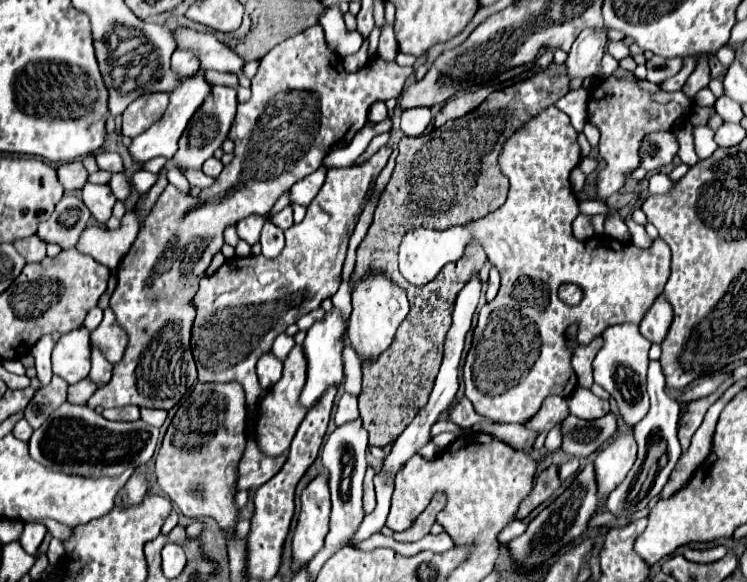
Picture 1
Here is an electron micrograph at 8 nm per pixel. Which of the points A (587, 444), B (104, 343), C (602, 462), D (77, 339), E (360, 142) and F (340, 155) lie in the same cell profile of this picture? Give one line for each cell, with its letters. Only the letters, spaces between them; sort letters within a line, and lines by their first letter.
A
B
C
D
E F

